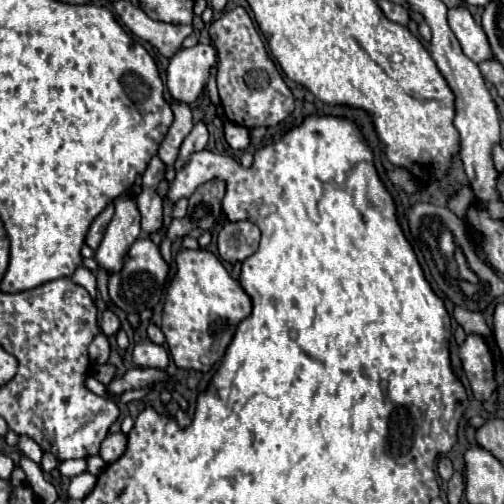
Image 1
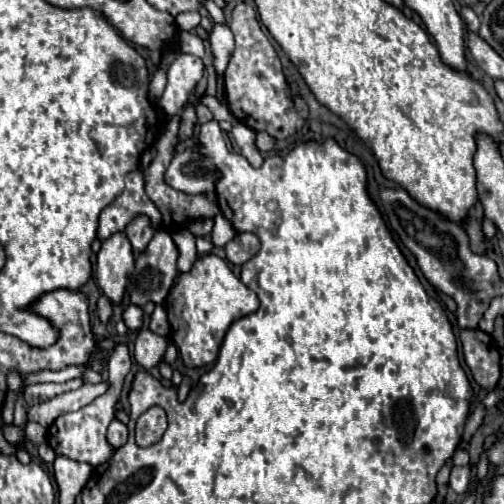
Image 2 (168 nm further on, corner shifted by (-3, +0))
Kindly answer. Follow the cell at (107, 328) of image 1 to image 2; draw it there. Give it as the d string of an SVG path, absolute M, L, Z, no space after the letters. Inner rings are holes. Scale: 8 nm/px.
M101 297L101 299L97 301L97 313L99 313L101 323L107 323L107 321L111 319L111 315L113 315L113 305L111 305L111 301L107 301L107 297Z

